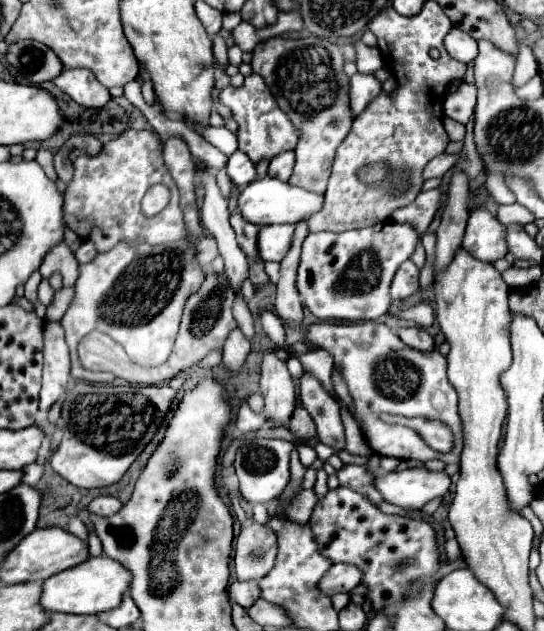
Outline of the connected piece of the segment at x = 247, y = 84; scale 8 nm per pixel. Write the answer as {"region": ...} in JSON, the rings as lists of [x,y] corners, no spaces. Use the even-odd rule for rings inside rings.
{"region":[[[258,74],[246,76],[244,84],[240,88],[226,86],[220,92],[220,102],[230,108],[232,118],[238,124],[238,150],[246,152],[254,164],[260,160],[272,160],[276,154],[294,150],[298,144],[298,130],[294,130],[294,124],[286,114],[282,114],[278,102],[274,102],[274,96],[270,94],[270,88]]]}

